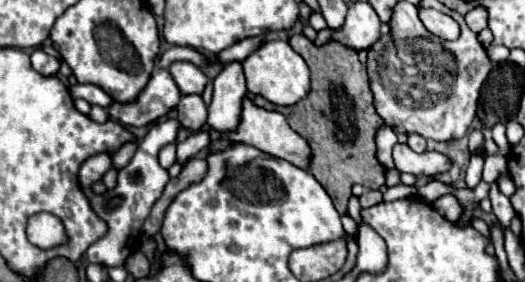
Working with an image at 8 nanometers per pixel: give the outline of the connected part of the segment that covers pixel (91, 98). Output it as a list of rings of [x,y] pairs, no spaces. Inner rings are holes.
[[[93,84],[71,86],[71,96],[73,98],[85,98],[89,104],[97,104],[103,108],[109,108],[113,104],[113,98],[109,98],[109,94],[105,94],[99,86],[93,86]]]

